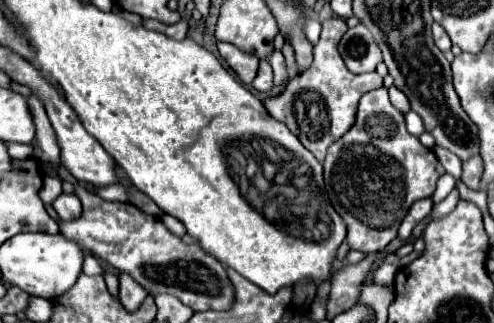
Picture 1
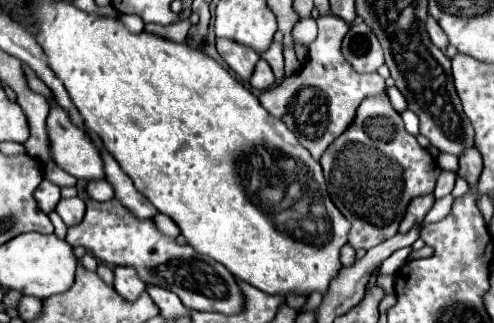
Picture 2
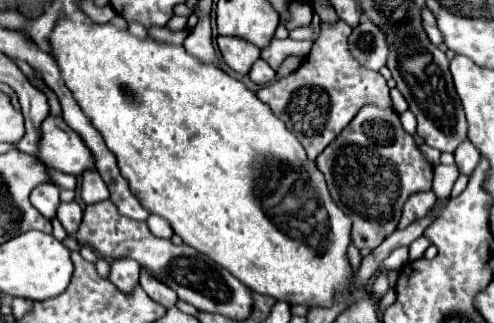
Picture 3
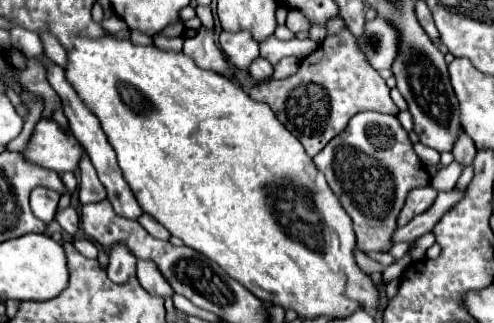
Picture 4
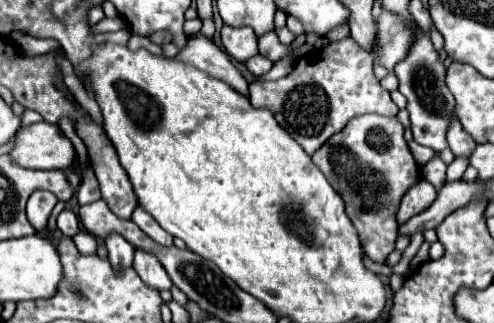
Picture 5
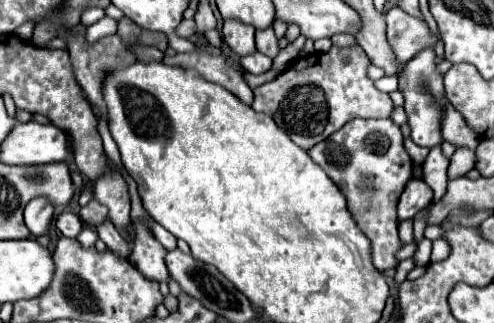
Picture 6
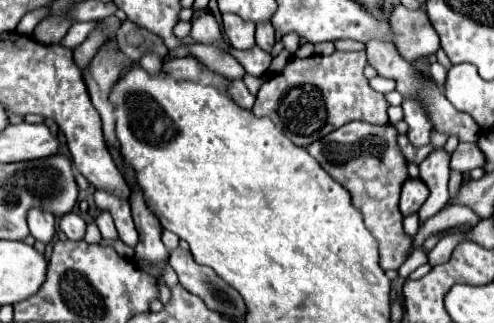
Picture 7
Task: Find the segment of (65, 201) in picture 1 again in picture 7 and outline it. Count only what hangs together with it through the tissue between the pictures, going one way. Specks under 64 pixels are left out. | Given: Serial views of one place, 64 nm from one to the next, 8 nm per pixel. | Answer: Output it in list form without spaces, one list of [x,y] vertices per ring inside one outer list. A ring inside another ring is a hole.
[[[68,212],[68,214],[64,214],[60,218],[58,228],[66,234],[66,238],[70,238],[70,240],[82,240],[84,232],[86,232],[86,222],[84,222],[84,218],[80,214]]]

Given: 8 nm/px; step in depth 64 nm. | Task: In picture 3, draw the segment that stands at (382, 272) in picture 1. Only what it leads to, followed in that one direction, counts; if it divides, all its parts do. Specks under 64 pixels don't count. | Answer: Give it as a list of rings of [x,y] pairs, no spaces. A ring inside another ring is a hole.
[[[406,246],[394,250],[394,252],[384,260],[384,268],[386,268],[386,270],[400,270],[400,266],[402,266],[404,262],[408,262],[408,248],[406,248]]]

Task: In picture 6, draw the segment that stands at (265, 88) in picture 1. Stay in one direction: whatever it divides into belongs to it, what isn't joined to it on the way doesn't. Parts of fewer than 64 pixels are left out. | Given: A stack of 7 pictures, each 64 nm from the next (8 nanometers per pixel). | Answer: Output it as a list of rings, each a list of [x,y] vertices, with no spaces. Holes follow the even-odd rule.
[[[254,52],[252,56],[244,56],[244,58],[240,58],[240,62],[242,62],[242,68],[250,74],[264,74],[272,68],[272,58],[264,56],[260,52]]]

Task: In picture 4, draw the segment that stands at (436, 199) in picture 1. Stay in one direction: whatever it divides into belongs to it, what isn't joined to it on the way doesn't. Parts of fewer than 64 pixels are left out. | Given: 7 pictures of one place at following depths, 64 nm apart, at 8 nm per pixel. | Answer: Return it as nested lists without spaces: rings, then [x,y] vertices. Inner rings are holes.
[[[452,162],[450,166],[440,168],[436,174],[438,174],[438,176],[432,178],[434,190],[438,190],[438,192],[448,192],[448,190],[452,190],[452,188],[456,186],[456,180],[458,180],[460,174],[462,174],[462,164]]]

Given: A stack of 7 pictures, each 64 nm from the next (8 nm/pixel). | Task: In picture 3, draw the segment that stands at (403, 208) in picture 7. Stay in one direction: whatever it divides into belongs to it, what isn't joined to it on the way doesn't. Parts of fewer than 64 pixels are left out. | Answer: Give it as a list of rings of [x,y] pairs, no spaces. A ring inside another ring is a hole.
[[[418,192],[418,194],[410,196],[408,202],[404,204],[404,212],[402,212],[398,228],[404,230],[414,220],[422,218],[424,214],[428,214],[434,208],[434,204],[436,204],[436,194],[434,192]]]

